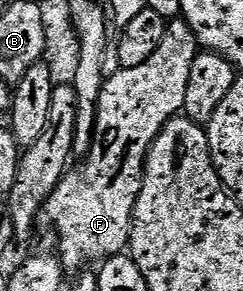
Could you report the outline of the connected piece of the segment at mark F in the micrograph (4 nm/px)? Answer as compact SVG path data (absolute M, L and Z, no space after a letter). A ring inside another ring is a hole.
M182 17L173 19L167 24L158 51L148 61L133 68L117 69L105 78L104 87L100 90L100 101L96 106L96 133L92 149L83 160L84 167L77 171L69 170L46 204L46 217L48 215L49 221L56 226L56 235L60 238L58 254L65 272L76 273L89 265L99 264L113 255L121 254L129 246L134 205L138 201L138 193L142 193L148 151L156 142L160 130L183 112L186 85L190 85L190 69L197 54L196 34L191 25Z

